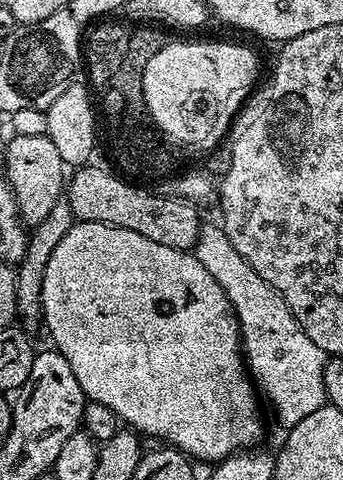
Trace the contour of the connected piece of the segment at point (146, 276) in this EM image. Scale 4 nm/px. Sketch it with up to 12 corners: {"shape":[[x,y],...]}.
{"shape":[[76,221],[42,321],[89,401],[197,462],[261,444],[195,252]]}

